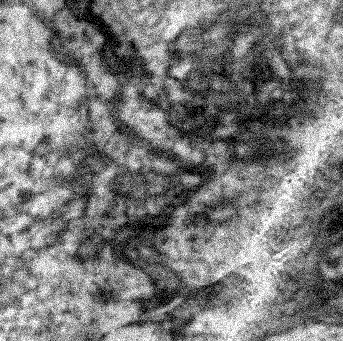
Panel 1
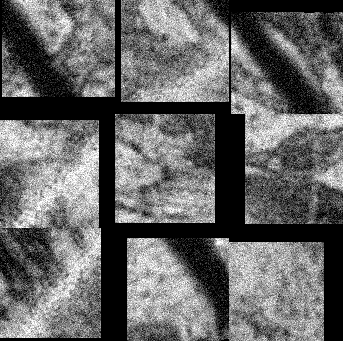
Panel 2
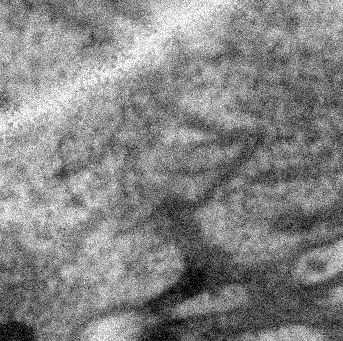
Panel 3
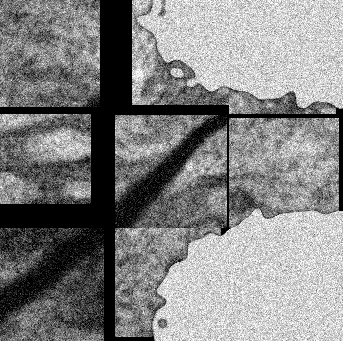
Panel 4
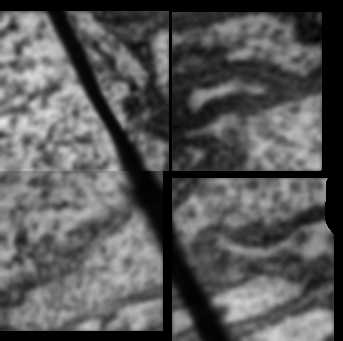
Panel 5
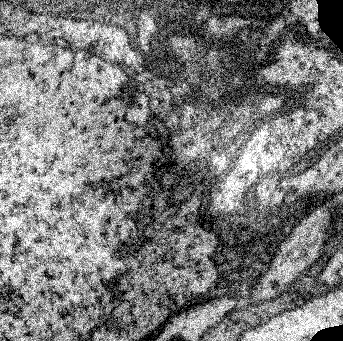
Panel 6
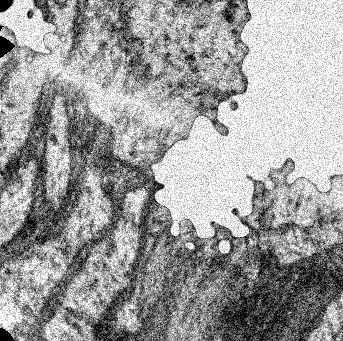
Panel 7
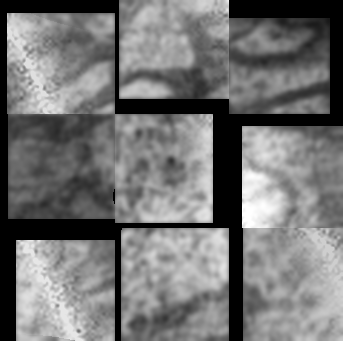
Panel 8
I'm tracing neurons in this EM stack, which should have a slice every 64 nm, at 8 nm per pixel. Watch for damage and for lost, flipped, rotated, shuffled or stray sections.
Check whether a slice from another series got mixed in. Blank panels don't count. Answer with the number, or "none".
2

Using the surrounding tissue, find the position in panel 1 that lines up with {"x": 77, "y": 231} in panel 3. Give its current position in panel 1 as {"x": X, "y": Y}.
{"x": 36, "y": 257}

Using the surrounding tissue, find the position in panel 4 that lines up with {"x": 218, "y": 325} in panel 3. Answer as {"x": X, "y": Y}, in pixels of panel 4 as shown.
{"x": 60, "y": 315}

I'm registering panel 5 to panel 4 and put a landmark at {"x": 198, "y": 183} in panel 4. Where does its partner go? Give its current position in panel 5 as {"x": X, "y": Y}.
{"x": 304, "y": 217}

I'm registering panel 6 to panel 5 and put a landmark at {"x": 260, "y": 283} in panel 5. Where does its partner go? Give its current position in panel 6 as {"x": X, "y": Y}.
{"x": 320, "y": 211}

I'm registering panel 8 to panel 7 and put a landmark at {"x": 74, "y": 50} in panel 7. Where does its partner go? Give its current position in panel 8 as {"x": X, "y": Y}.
{"x": 146, "y": 71}

